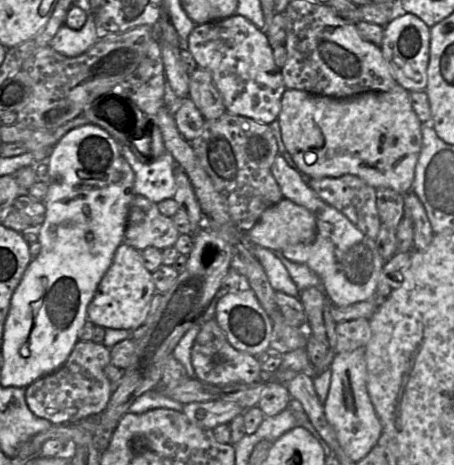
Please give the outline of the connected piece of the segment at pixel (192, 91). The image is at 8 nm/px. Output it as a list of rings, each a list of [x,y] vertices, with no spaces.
[[[197,67],[189,75],[189,96],[205,120],[219,118],[226,112],[223,100],[208,71]]]

